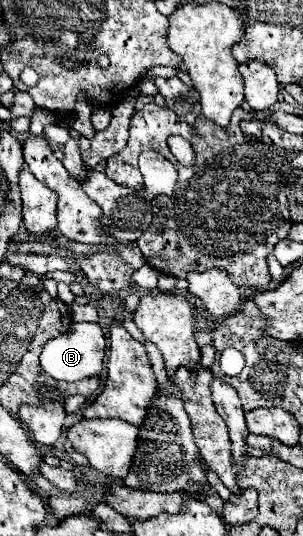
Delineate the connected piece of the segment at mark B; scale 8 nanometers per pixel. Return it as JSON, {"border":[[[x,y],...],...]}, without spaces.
{"border":[[[72,323],[70,329],[56,339],[50,339],[46,347],[40,353],[40,365],[42,369],[62,381],[80,381],[92,375],[100,375],[102,363],[104,363],[104,353],[106,353],[106,341],[104,341],[104,331],[98,323]]]}

